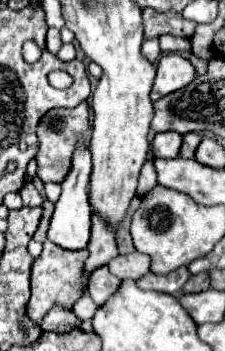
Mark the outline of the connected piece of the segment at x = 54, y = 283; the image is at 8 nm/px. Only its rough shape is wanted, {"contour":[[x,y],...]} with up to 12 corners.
{"contour":[[52,241],[32,263],[26,315],[44,315],[82,295],[88,251]]}

